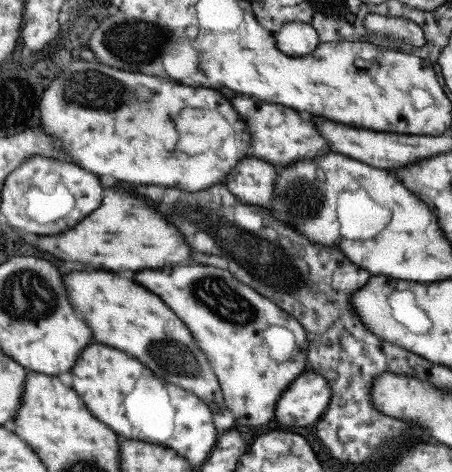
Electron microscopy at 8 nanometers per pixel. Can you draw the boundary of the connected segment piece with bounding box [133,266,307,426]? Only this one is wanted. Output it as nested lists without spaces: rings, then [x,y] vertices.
[[[169,266],[159,270],[141,270],[133,276],[137,284],[157,294],[165,306],[185,325],[197,348],[205,355],[221,388],[226,409],[239,426],[261,426],[274,418],[275,403],[285,388],[307,370],[307,339],[301,325],[286,312],[280,310],[268,298],[249,290],[227,270],[213,266]]]

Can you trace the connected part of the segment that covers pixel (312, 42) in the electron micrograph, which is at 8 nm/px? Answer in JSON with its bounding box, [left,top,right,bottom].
[271,22,320,57]

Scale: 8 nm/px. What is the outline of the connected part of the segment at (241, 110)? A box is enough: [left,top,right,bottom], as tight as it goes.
[229,94,327,168]

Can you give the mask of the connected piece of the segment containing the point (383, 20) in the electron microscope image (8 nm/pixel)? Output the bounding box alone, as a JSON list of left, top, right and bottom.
[363,14,425,46]

